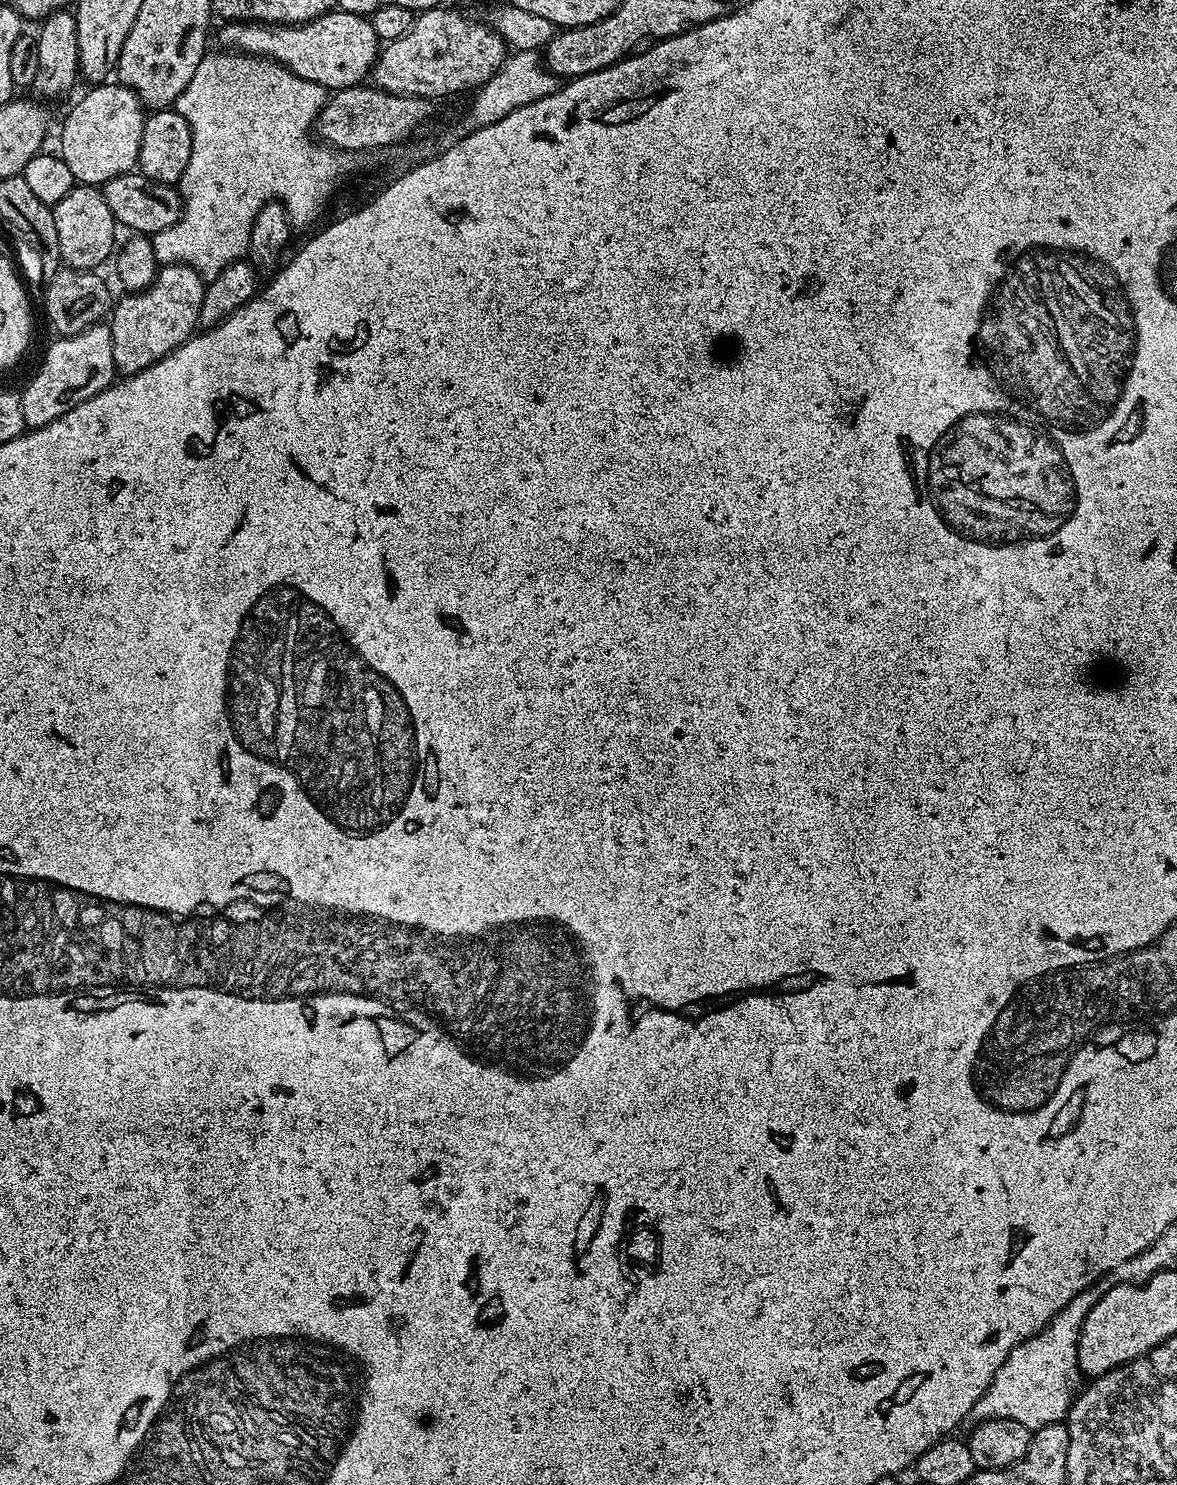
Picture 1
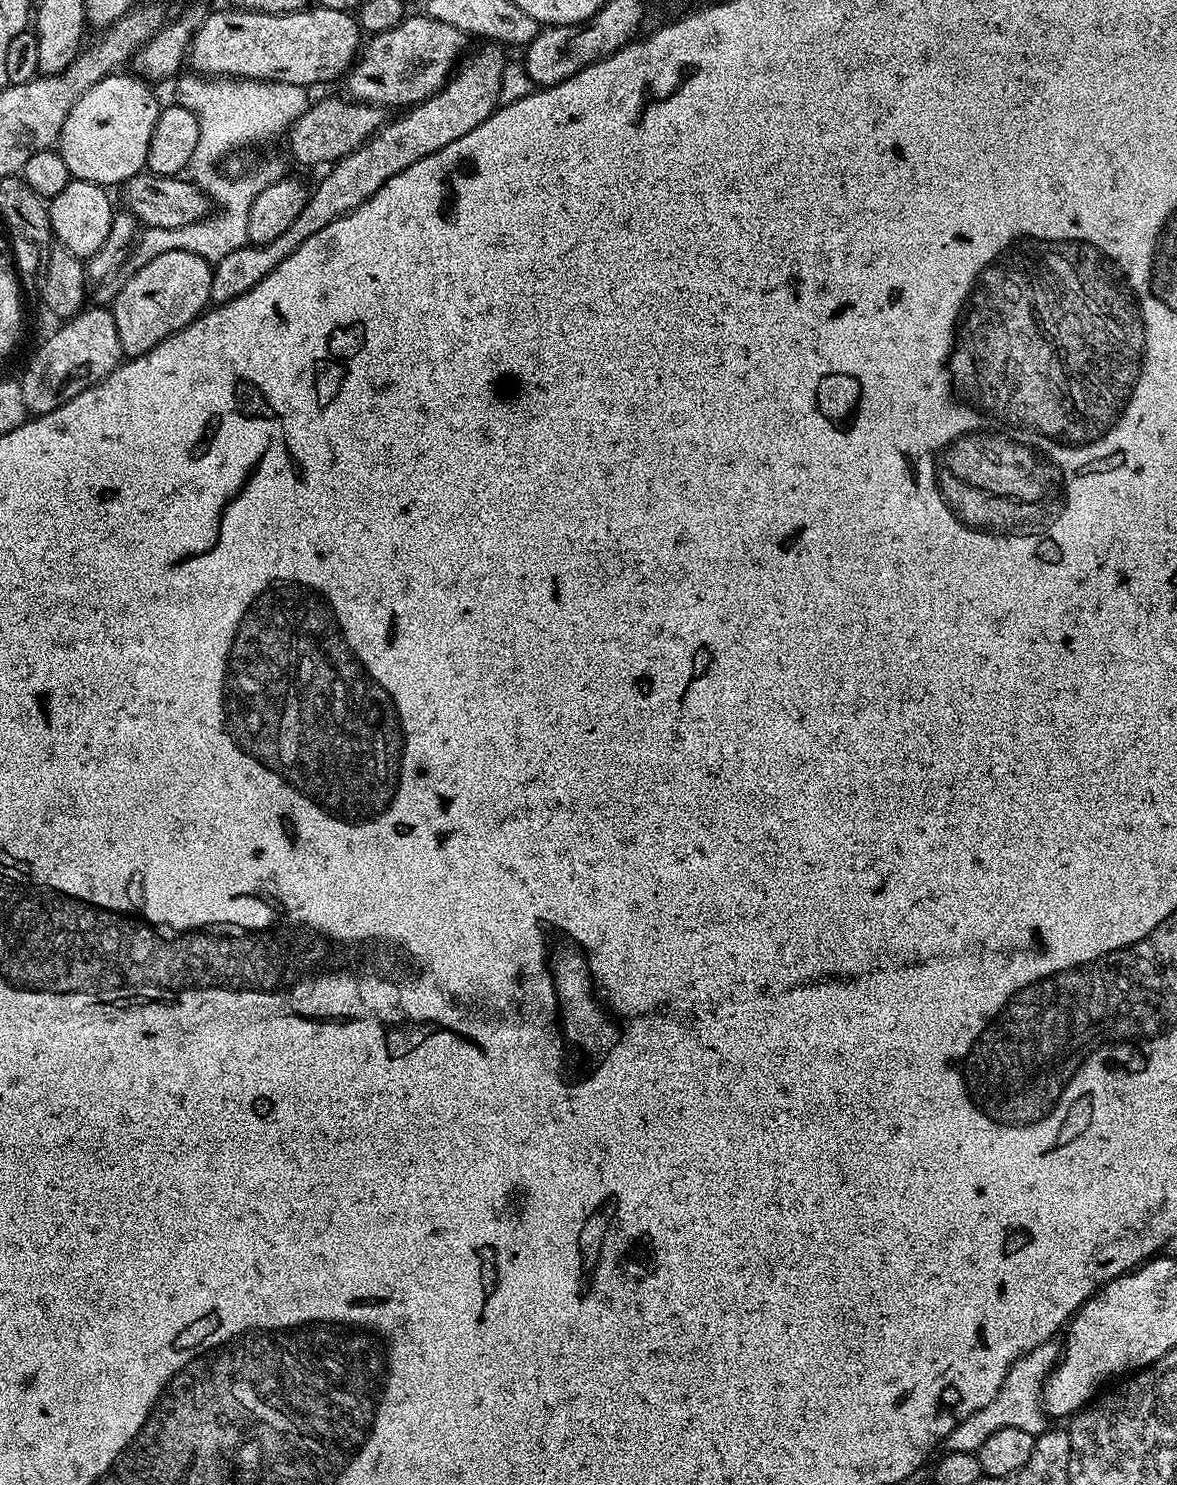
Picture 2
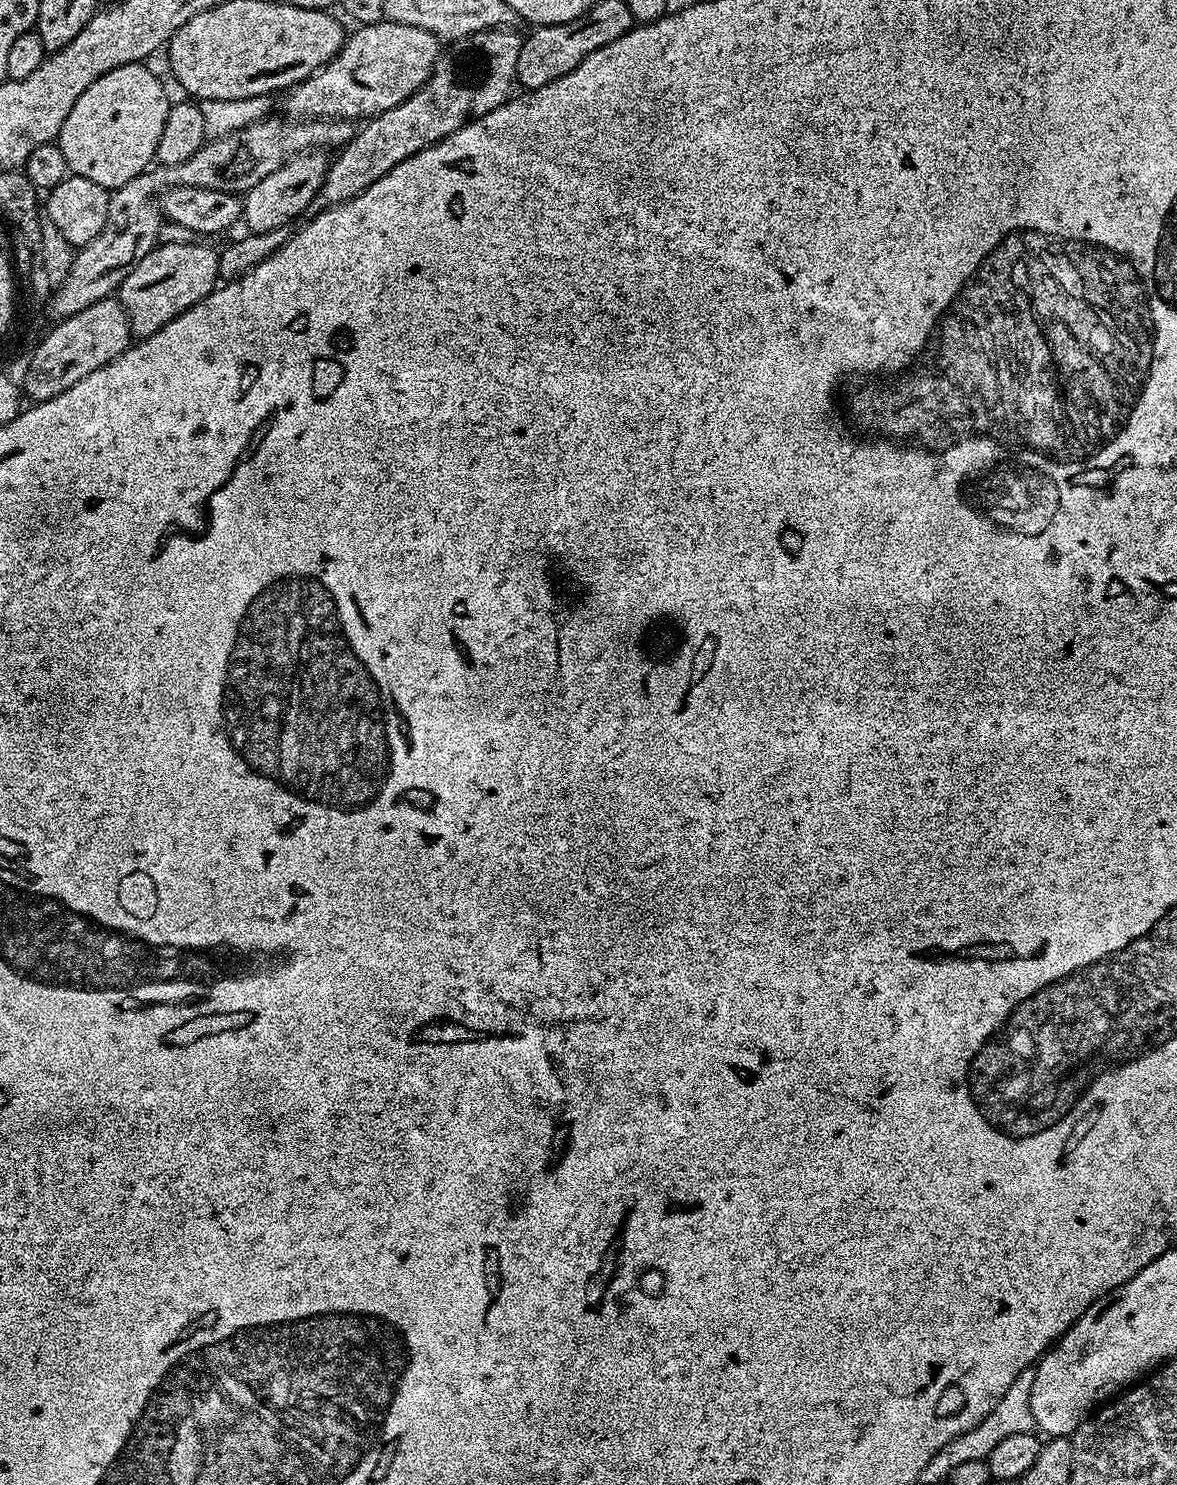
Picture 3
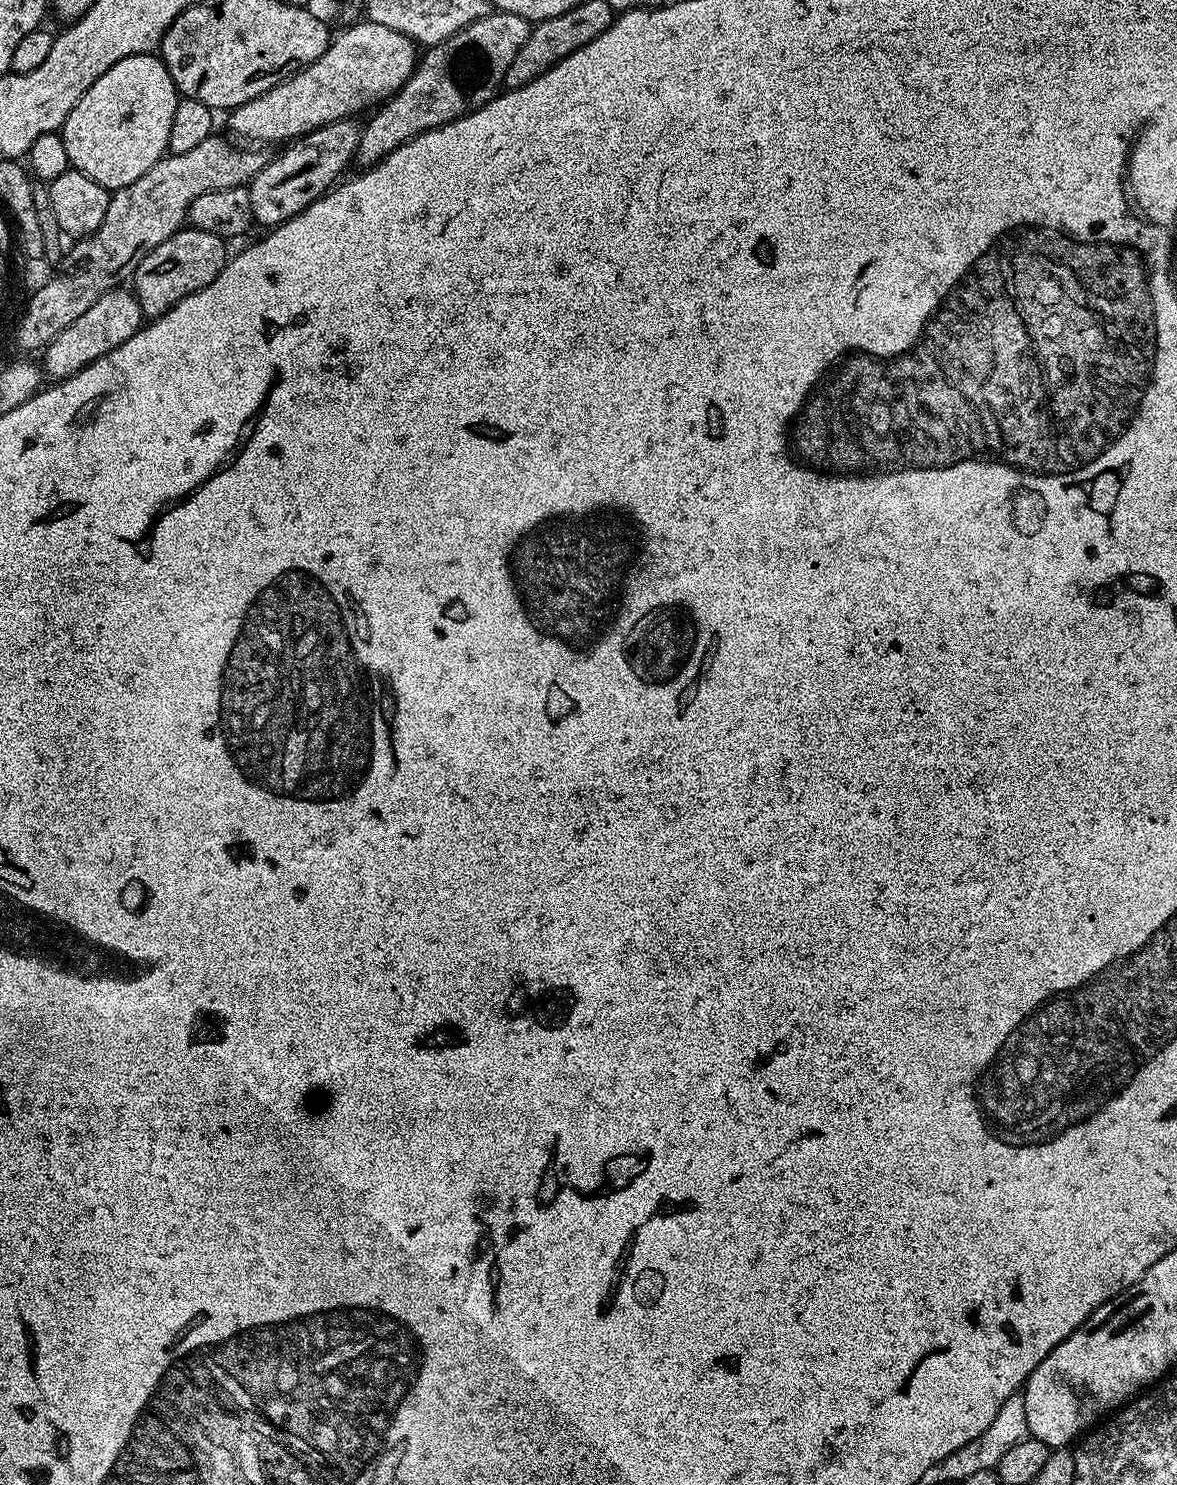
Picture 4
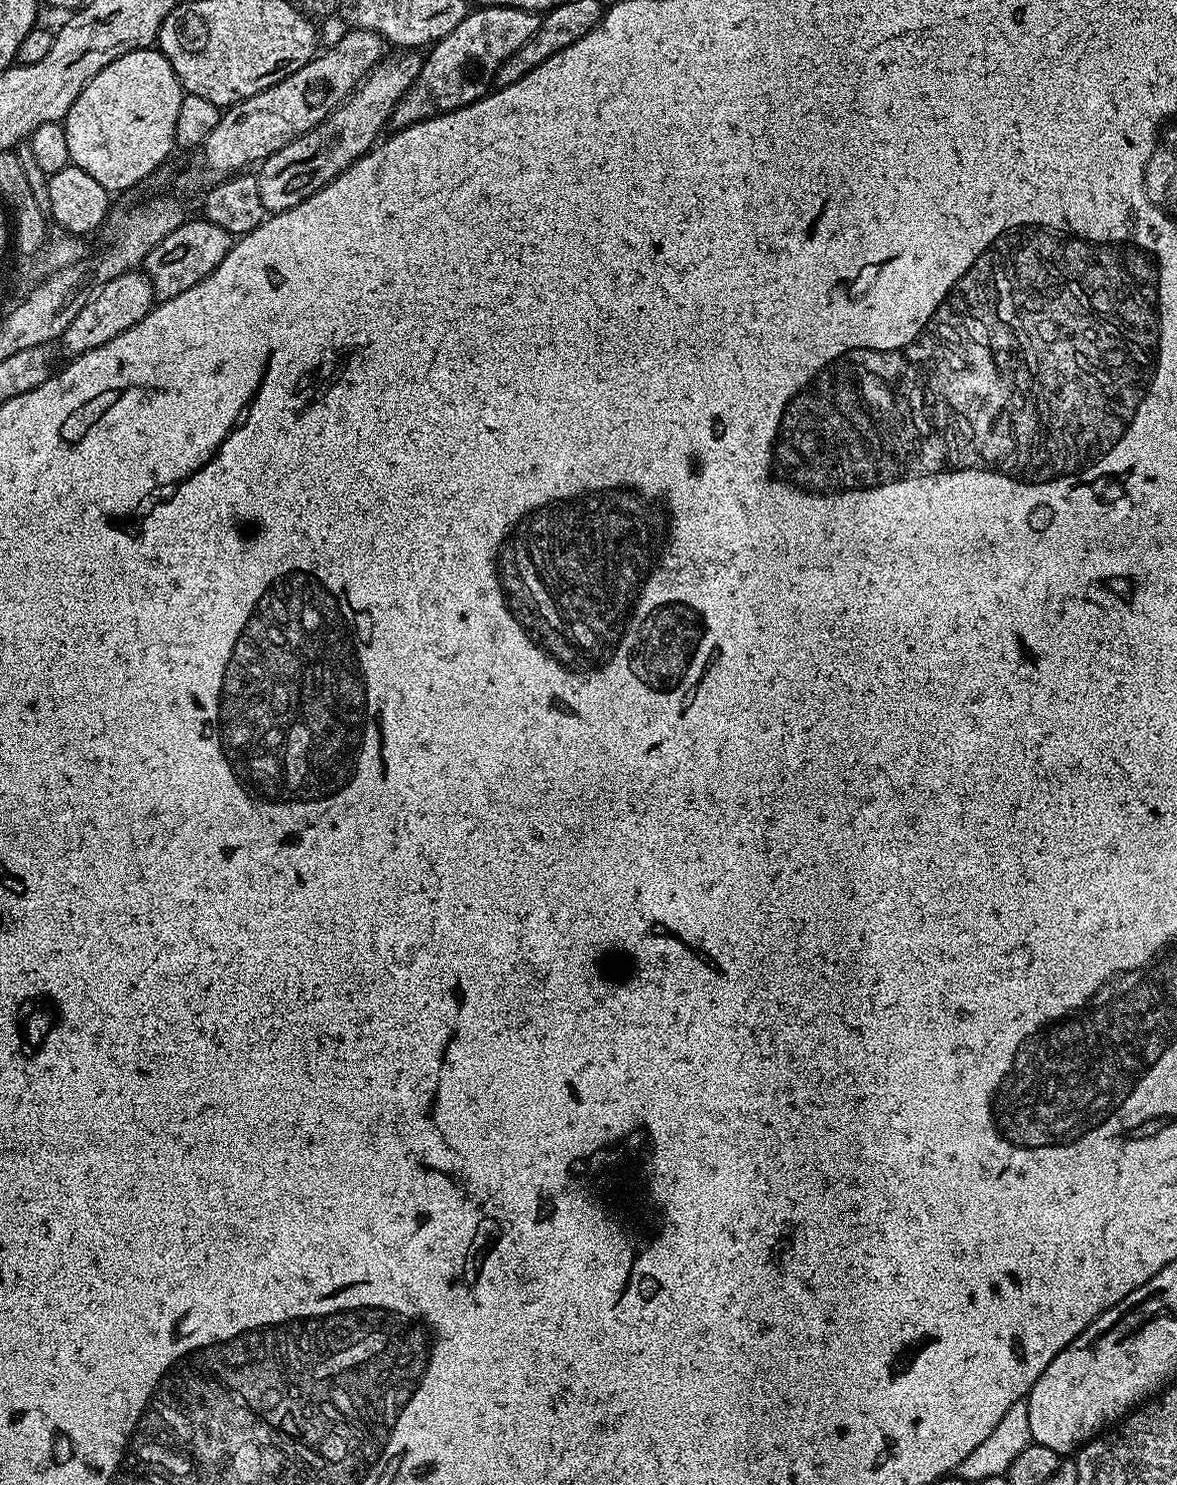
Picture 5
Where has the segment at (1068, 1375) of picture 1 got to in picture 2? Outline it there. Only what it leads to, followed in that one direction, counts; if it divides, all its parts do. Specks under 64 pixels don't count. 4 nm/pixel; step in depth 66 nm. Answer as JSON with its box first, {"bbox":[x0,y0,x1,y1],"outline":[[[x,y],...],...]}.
{"bbox":[943,1339,1061,1453],"outline":[[[1051,1339],[1047,1340],[1045,1344],[1034,1346],[1034,1350],[1030,1350],[1025,1356],[1018,1358],[1018,1362],[1014,1362],[1014,1366],[1010,1366],[998,1394],[994,1394],[994,1402],[990,1402],[990,1406],[982,1406],[982,1410],[970,1414],[970,1418],[966,1418],[961,1424],[954,1426],[951,1434],[944,1438],[943,1447],[949,1452],[979,1453],[982,1442],[986,1442],[986,1438],[990,1438],[990,1434],[1003,1428],[1026,1430],[1026,1434],[1035,1437],[1048,1431],[1050,1417],[1042,1407],[1042,1393],[1044,1383],[1048,1380],[1052,1369],[1056,1367],[1057,1360],[1060,1359],[1061,1351],[1061,1345],[1055,1339]]]}

